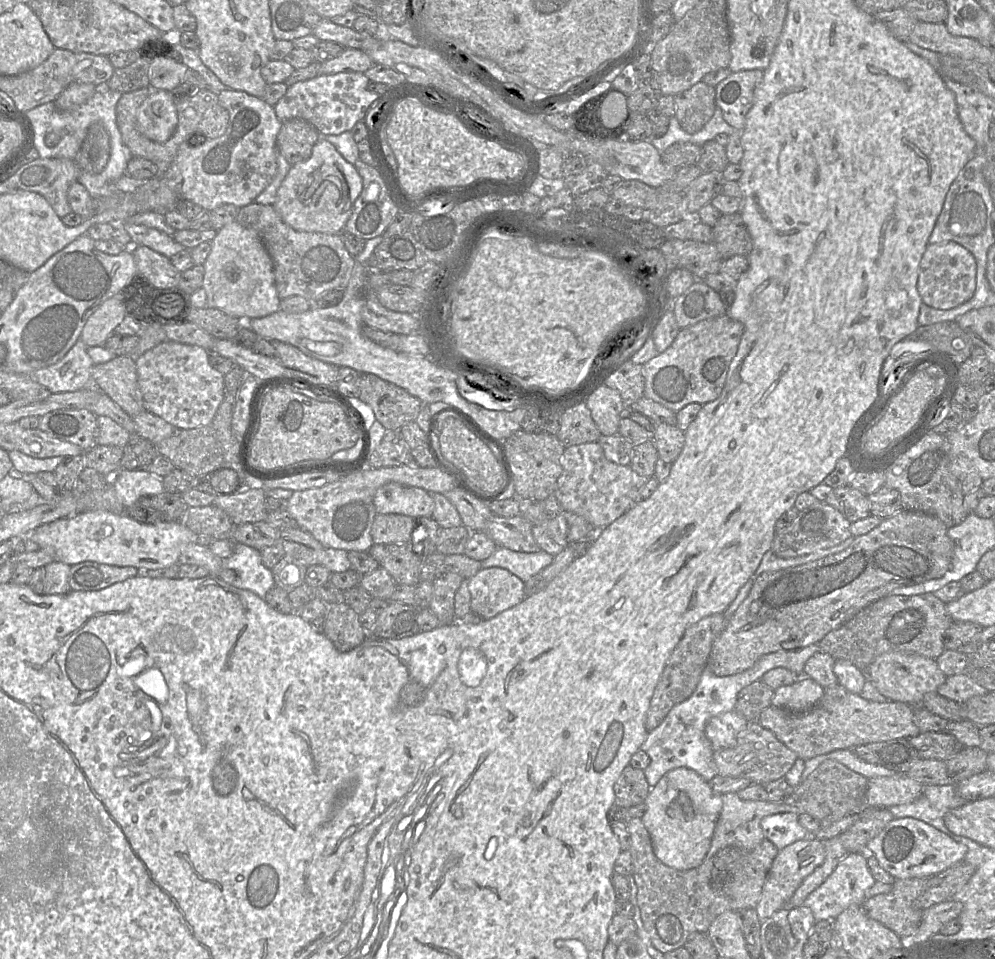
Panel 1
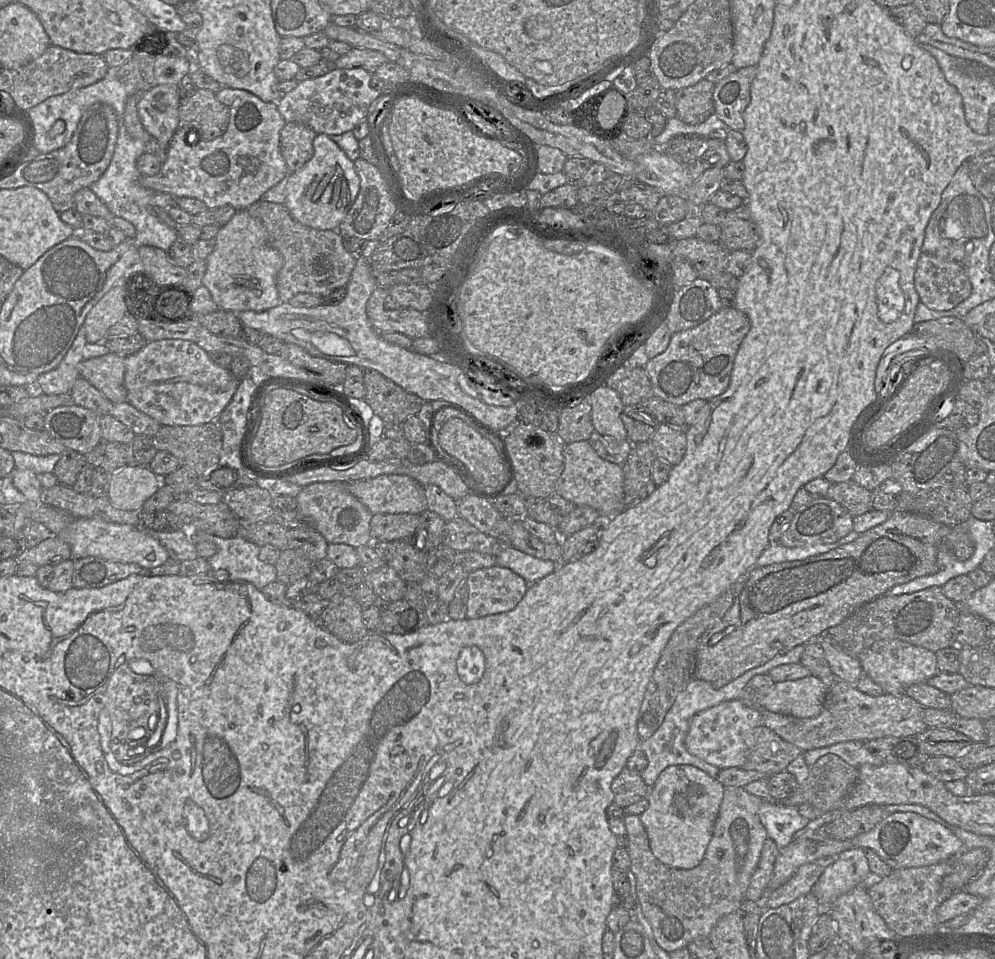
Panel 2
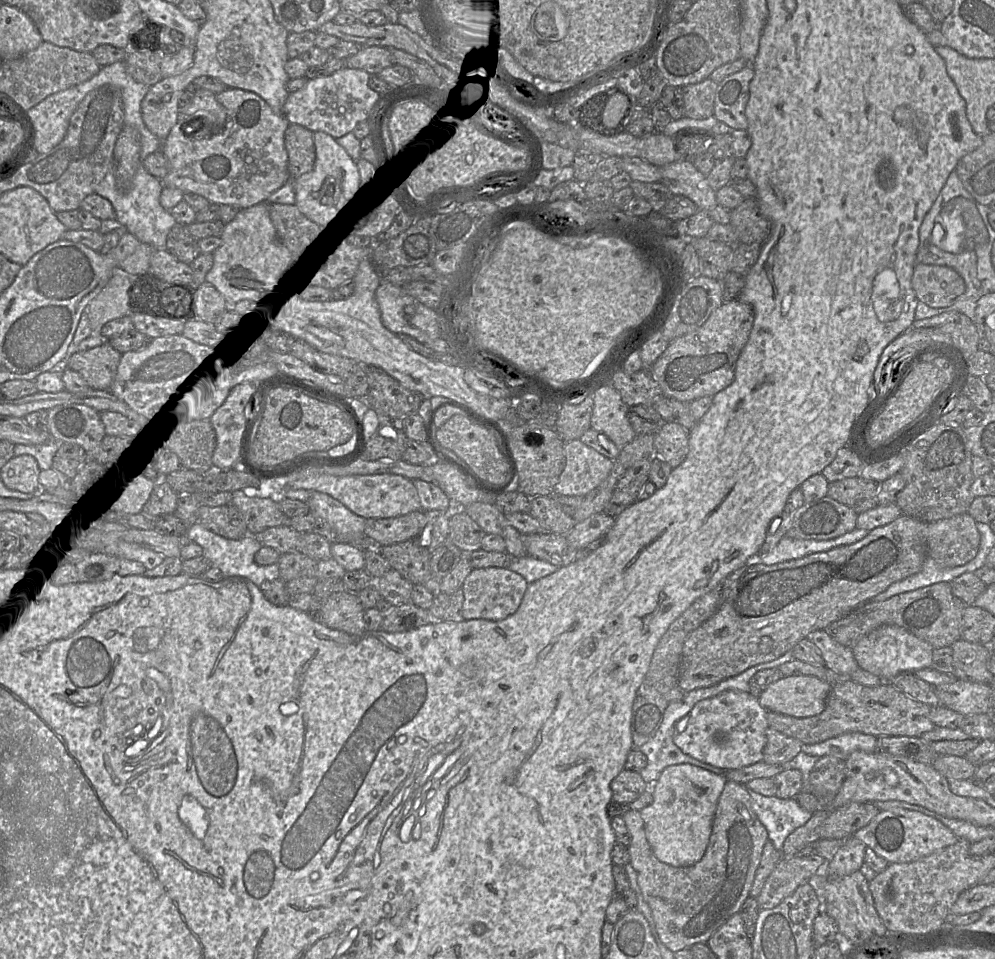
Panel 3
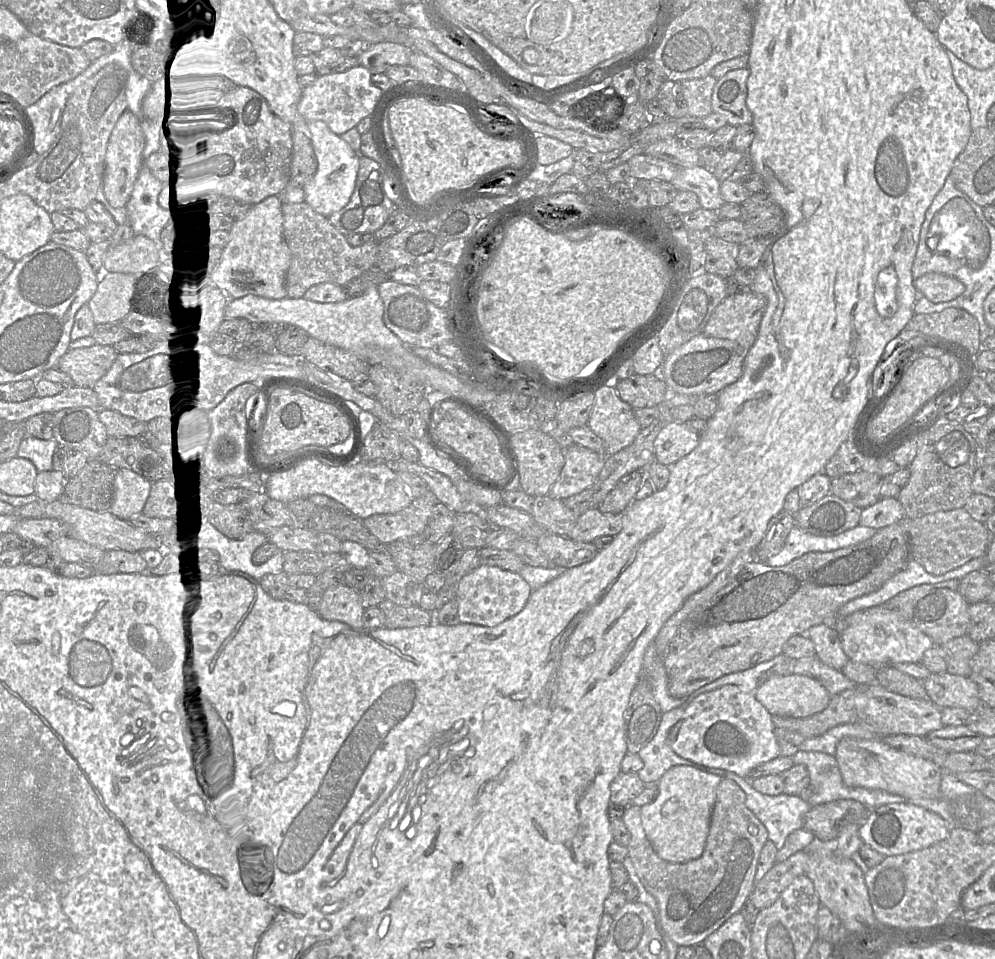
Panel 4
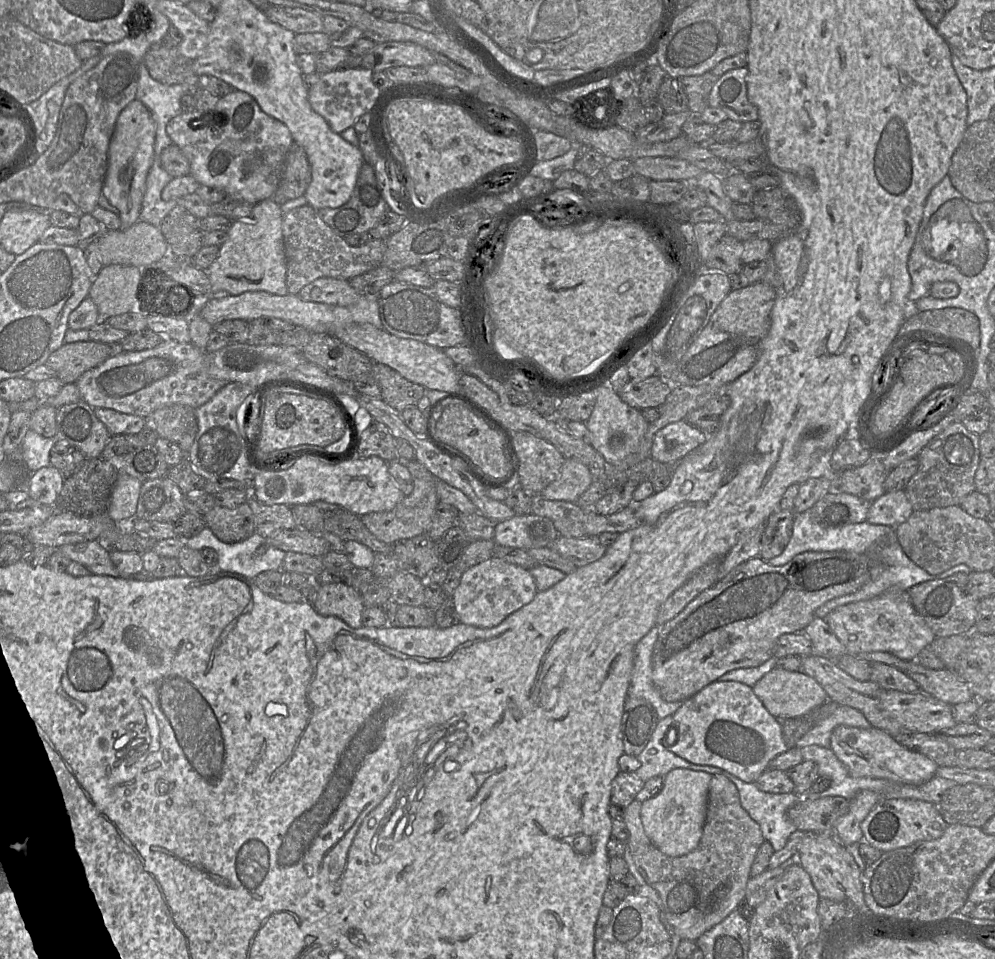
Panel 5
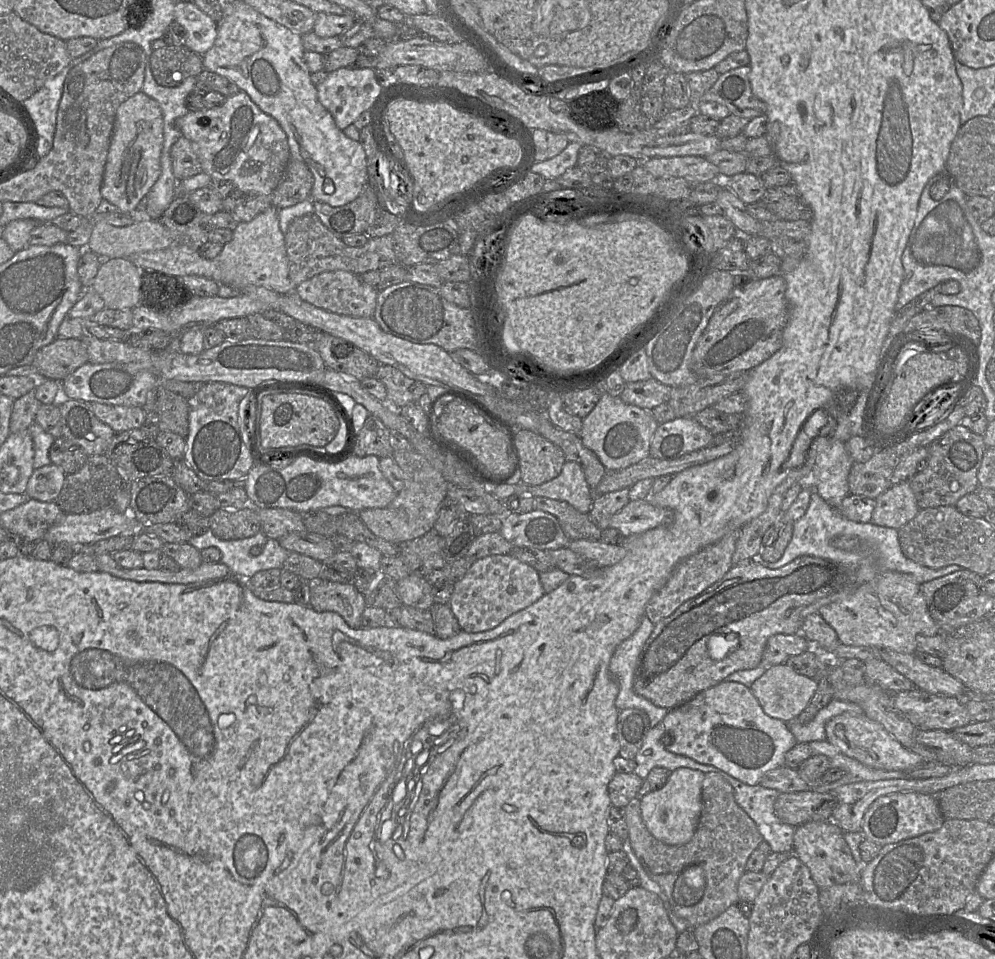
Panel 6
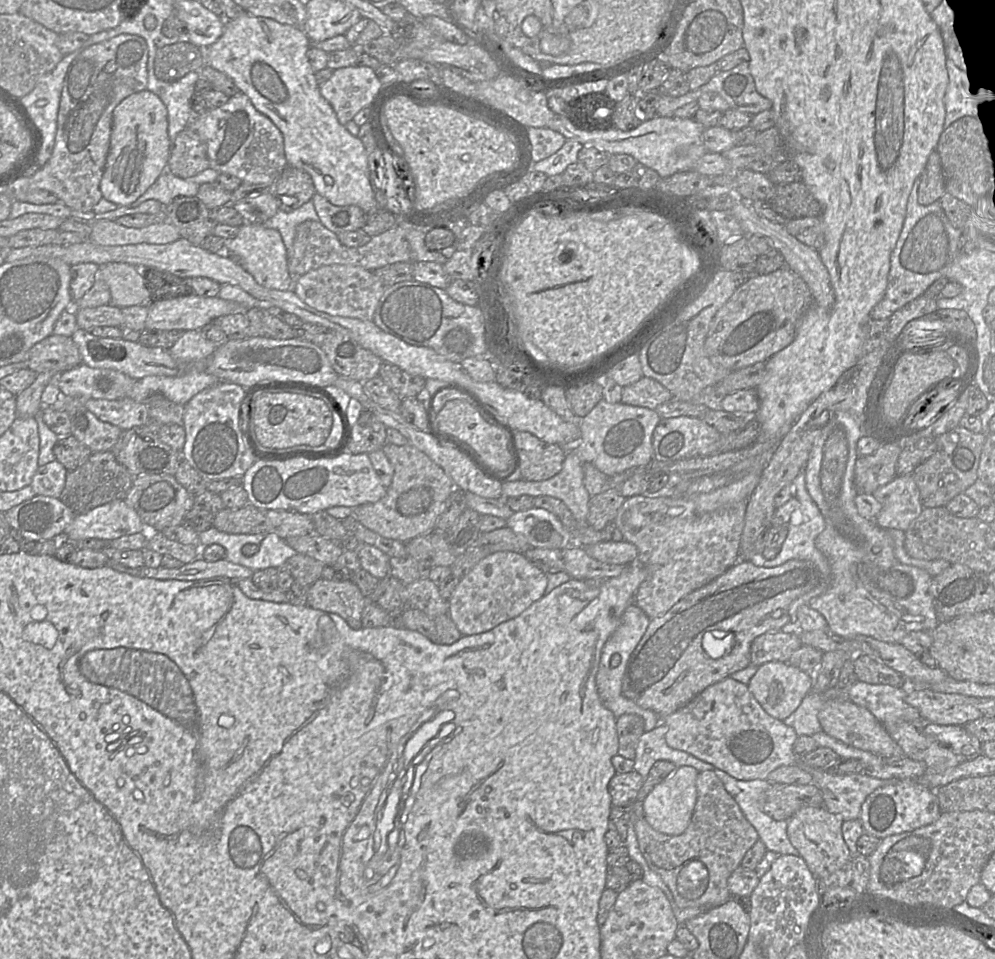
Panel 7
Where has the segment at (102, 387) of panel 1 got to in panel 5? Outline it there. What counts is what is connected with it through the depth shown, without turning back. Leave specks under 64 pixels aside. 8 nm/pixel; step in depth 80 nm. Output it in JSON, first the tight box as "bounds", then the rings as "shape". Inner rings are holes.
{"bounds":[45,341,121,384],"shape":[[[95,341],[64,343],[60,348],[50,354],[45,365],[56,372],[62,384],[75,383],[84,372],[97,367],[115,352],[121,351],[119,345],[108,345]]]}

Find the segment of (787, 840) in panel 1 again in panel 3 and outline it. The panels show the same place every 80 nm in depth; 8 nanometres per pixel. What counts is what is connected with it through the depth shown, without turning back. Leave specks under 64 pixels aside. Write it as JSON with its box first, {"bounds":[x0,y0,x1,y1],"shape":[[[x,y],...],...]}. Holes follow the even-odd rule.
{"bounds":[748,789,812,853],"shape":[[[750,789],[748,792],[751,807],[766,828],[768,840],[781,853],[787,836],[803,826],[811,818],[812,813],[802,808],[796,799],[767,797]]]}

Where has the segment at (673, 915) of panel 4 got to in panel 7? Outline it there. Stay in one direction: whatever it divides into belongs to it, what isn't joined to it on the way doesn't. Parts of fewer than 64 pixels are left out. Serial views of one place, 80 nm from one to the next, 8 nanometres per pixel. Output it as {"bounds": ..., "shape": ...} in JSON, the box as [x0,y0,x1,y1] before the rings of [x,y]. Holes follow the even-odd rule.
{"bounds":[627,771,759,908],"shape":[[[714,771],[699,772],[696,791],[691,821],[680,835],[670,836],[654,830],[644,817],[642,802],[636,799],[628,807],[627,814],[643,857],[670,889],[676,905],[680,908],[715,908],[731,899],[728,878],[741,865],[744,855],[759,836]]]}

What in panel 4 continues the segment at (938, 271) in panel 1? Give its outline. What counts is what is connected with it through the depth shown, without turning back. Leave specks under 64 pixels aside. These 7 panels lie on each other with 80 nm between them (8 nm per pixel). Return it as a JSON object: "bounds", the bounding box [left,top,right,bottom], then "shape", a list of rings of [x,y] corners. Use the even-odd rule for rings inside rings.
{"bounds":[914,273,965,303],"shape":[[[940,273],[924,274],[914,280],[914,286],[919,295],[933,303],[951,301],[965,291],[965,285],[960,280]]]}

